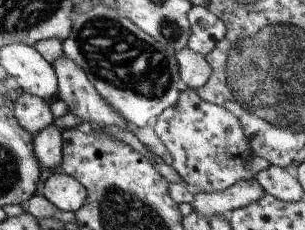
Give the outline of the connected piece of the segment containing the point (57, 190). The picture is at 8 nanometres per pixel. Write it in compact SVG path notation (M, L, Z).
M53 174L44 183L44 196L60 211L80 209L87 198L87 191L75 177L70 174Z

